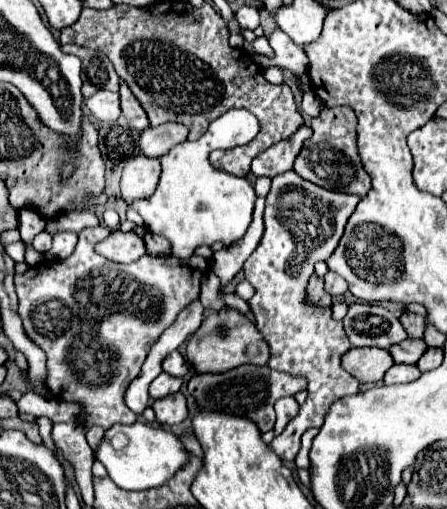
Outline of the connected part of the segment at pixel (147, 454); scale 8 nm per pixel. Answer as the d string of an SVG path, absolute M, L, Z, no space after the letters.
M137 420L131 426L113 426L107 430L99 450L97 460L109 472L109 478L125 490L147 490L155 486L167 484L179 470L183 470L189 462L189 450L181 442L181 438L165 430L161 426L149 426L147 422Z

